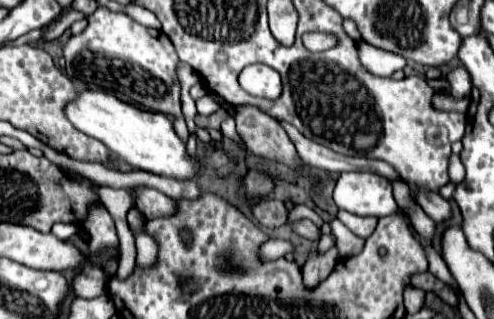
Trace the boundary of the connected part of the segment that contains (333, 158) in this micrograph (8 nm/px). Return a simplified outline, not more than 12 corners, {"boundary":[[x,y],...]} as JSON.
{"boundary":[[282,123],[304,163],[314,171],[374,171],[398,177],[384,161],[346,157]]}

